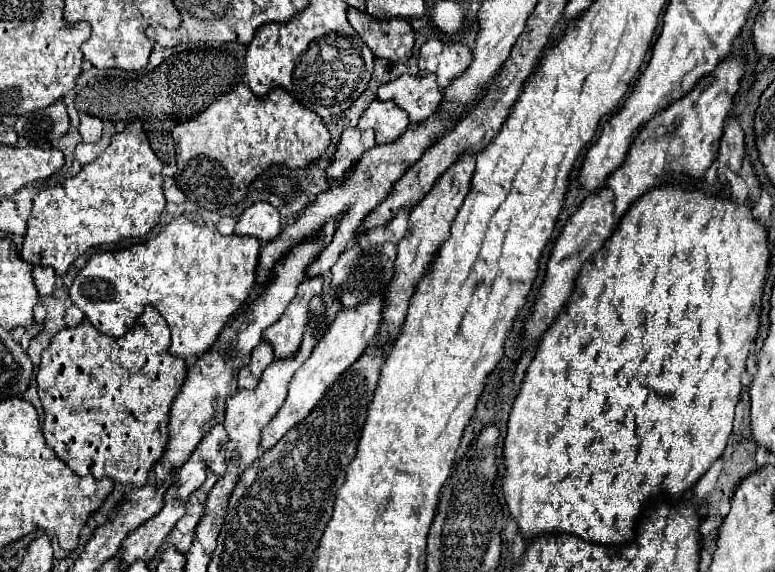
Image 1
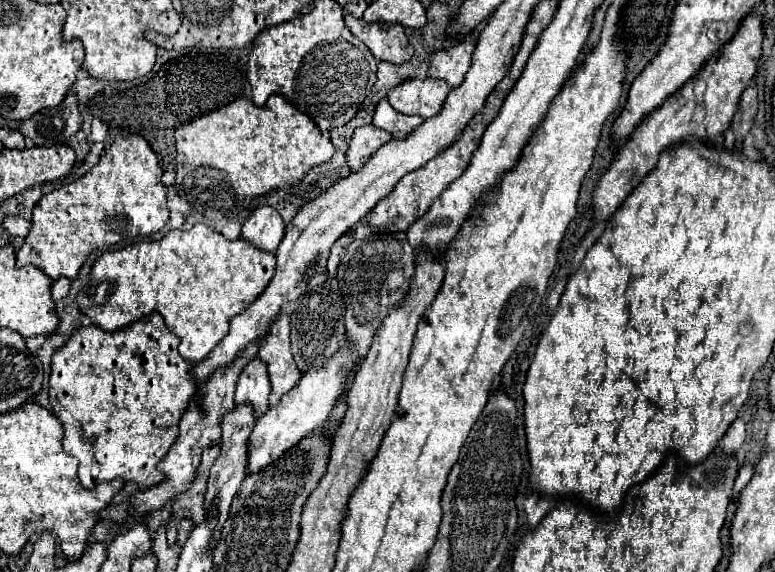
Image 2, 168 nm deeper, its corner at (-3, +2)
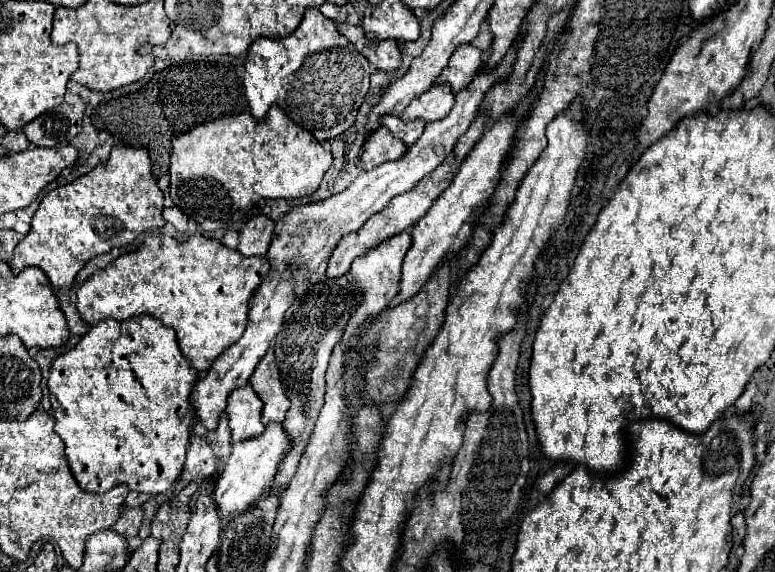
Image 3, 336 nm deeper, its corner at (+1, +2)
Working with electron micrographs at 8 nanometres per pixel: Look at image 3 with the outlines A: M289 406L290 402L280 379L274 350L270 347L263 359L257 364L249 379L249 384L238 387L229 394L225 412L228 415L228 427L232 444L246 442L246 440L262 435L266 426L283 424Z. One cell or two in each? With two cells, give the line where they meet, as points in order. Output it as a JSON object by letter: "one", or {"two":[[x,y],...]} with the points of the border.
{"A":{"two":[[250,383],[251,389],[263,404],[259,414],[265,426]]}}

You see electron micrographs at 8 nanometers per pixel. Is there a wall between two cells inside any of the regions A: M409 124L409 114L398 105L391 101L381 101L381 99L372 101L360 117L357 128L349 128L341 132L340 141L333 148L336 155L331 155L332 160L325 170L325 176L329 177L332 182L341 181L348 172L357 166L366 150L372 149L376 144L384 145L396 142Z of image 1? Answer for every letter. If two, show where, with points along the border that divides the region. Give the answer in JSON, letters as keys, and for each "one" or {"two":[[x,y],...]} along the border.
{"A":{"two":[[356,128],[360,130],[370,128],[374,133],[376,143]]}}

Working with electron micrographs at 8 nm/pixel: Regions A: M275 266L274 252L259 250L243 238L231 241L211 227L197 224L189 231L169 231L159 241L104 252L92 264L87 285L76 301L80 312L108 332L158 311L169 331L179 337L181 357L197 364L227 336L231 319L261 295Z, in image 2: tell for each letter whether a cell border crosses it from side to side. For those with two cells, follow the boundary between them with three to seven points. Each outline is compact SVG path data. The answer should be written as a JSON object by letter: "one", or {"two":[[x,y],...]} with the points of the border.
{"A":"one"}

